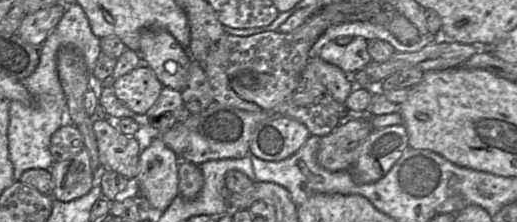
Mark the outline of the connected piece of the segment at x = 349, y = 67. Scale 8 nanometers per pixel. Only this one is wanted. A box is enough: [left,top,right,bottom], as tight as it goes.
[319,36,372,74]

